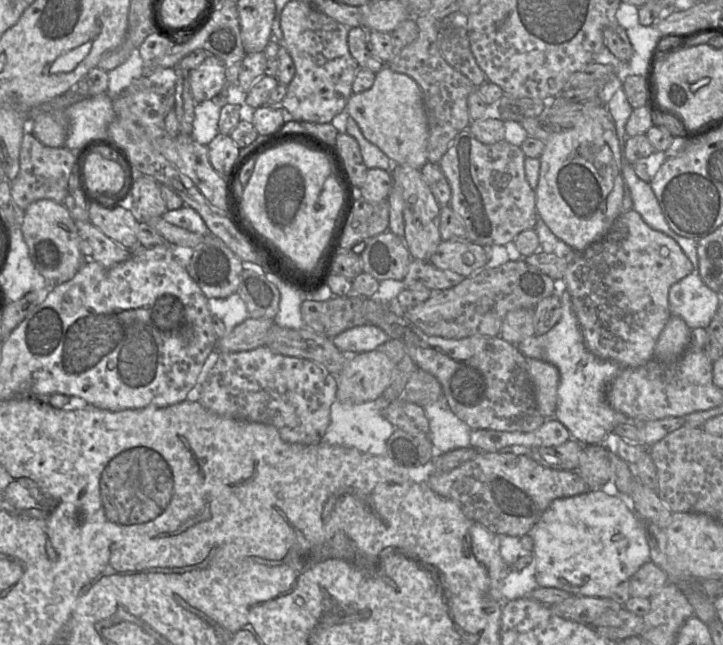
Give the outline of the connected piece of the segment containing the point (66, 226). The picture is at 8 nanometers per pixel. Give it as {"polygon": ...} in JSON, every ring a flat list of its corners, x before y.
{"polygon":[[49,199,31,203,22,213,21,230,34,267,50,285,71,280,84,264,75,220,63,203]]}

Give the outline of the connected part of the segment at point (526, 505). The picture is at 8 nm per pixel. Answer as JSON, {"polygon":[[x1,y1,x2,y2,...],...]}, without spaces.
{"polygon":[[480,452,474,459,445,473,431,473,426,481,437,495,454,501,473,522,479,523,497,535,522,537,530,533,550,504,559,498,568,498,590,491,588,484,575,472,556,470,534,461,526,452]]}

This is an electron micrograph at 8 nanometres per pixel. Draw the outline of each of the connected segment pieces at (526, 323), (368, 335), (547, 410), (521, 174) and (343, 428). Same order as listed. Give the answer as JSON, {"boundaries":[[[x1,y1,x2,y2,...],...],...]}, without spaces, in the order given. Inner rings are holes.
{"boundaries":[[[519,308,505,315,499,335,505,341,517,346,534,335,534,308]],[[366,324,345,330,333,337,332,341,348,357,375,350,388,339,390,337,381,328]],[[527,358,527,364,539,411,546,419,554,418,560,381,559,370,553,364,532,358]],[[468,128,454,137,438,164,451,187,449,205,464,224,469,241,483,247,504,245,520,232,534,229,536,194,526,179,525,159,522,149,505,139,483,144]],[[335,401,331,406,330,423,321,442,329,445,340,445,356,448,374,456,386,455,387,440,398,429,376,410,371,401,350,404]]]}

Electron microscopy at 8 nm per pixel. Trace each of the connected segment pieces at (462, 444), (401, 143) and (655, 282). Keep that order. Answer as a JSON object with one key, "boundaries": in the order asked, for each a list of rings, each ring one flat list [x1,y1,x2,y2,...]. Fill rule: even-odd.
{"boundaries":[[[445,399,424,407,429,422,432,457,458,448,468,448,472,429,447,407]],[[384,66,375,73,374,83,369,89,350,96,345,110,357,123,364,137,384,152,394,165,421,169,428,161,429,129,423,94,410,76]],[[631,209,622,212,608,232,583,251,573,250,559,288,569,292,572,309,580,325,587,349,595,356,619,363,623,368,636,368,654,357,658,337,668,322,668,292,670,287,688,276,693,265,678,243,666,234,652,229,641,215],[660,248,669,249,669,255,662,257]]]}

